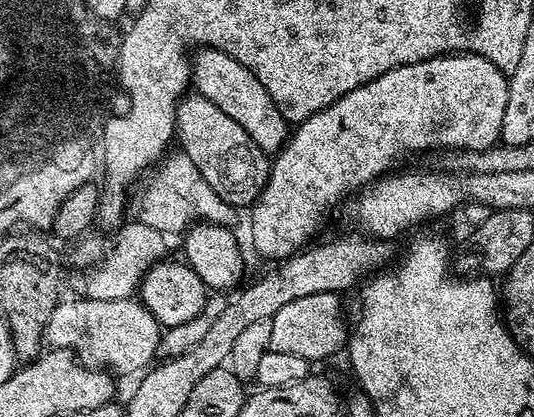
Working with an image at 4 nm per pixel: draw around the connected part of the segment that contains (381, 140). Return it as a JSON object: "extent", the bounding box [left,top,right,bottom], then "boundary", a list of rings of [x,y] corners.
{"extent":[249,53,509,259],"boundary":[[[447,53],[443,57],[432,57],[419,63],[411,63],[403,67],[395,67],[383,75],[379,75],[373,81],[368,81],[365,85],[355,87],[347,95],[343,95],[335,103],[331,103],[323,111],[311,115],[306,121],[300,122],[297,129],[288,134],[285,146],[272,158],[269,166],[269,178],[263,187],[263,191],[253,202],[251,212],[253,218],[249,221],[249,237],[253,240],[253,245],[257,248],[257,253],[261,257],[277,257],[273,259],[284,259],[293,256],[294,253],[304,250],[310,244],[309,241],[325,225],[325,220],[329,217],[329,212],[340,203],[341,197],[352,198],[361,192],[367,185],[374,181],[392,174],[398,168],[397,161],[404,157],[409,157],[412,153],[425,153],[428,149],[442,151],[447,149],[487,149],[498,144],[501,139],[501,128],[503,127],[503,111],[507,107],[507,87],[509,86],[508,76],[495,63],[483,59],[480,53]]]}

